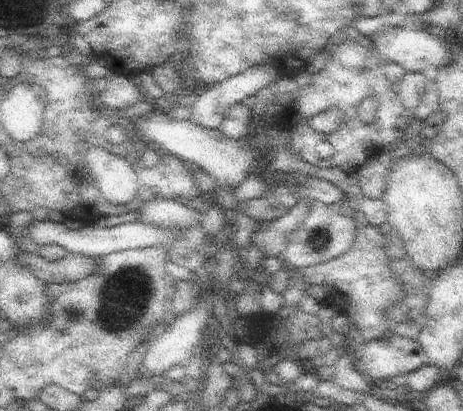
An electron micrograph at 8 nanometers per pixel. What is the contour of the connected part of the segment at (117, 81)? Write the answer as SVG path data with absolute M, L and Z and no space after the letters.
M111 73L104 91L96 92L109 109L129 109L138 101L145 98L139 89L131 82L131 77L123 74Z

